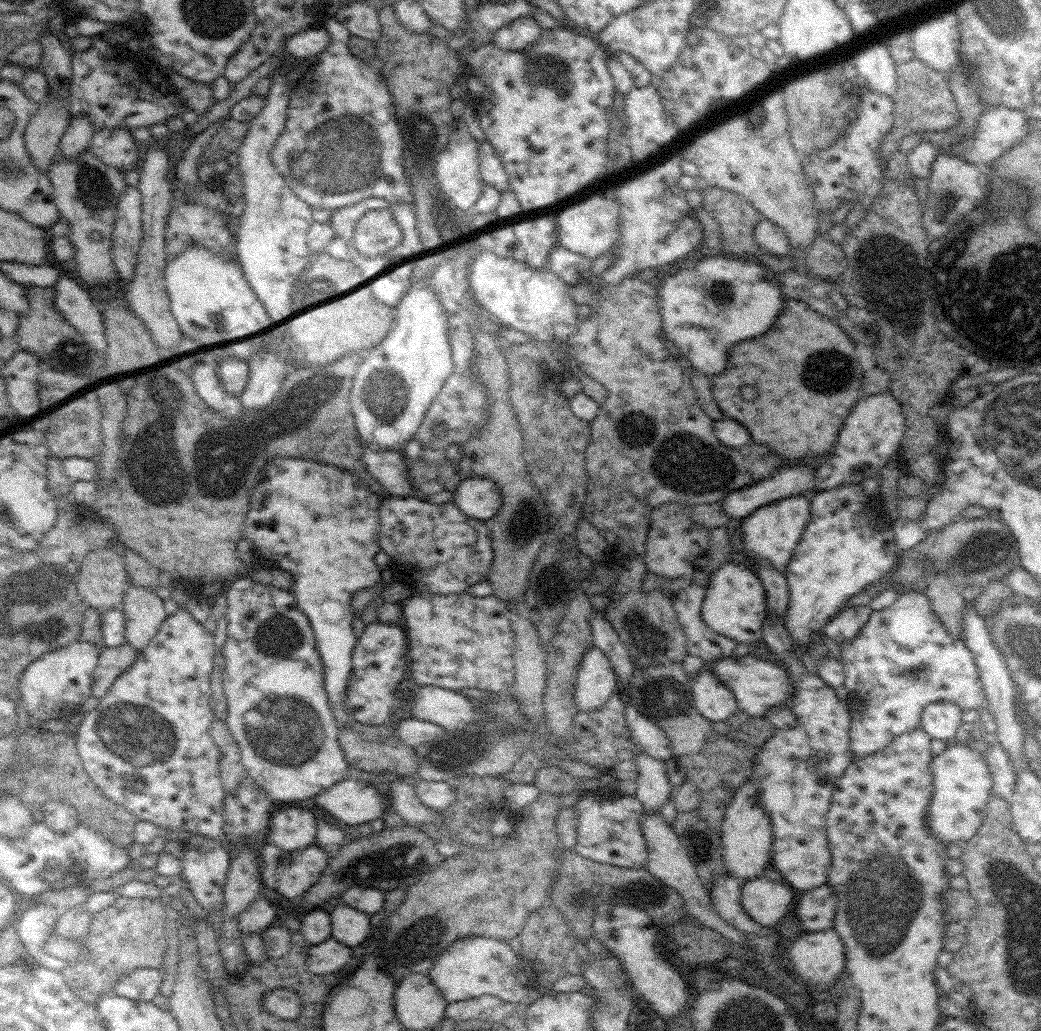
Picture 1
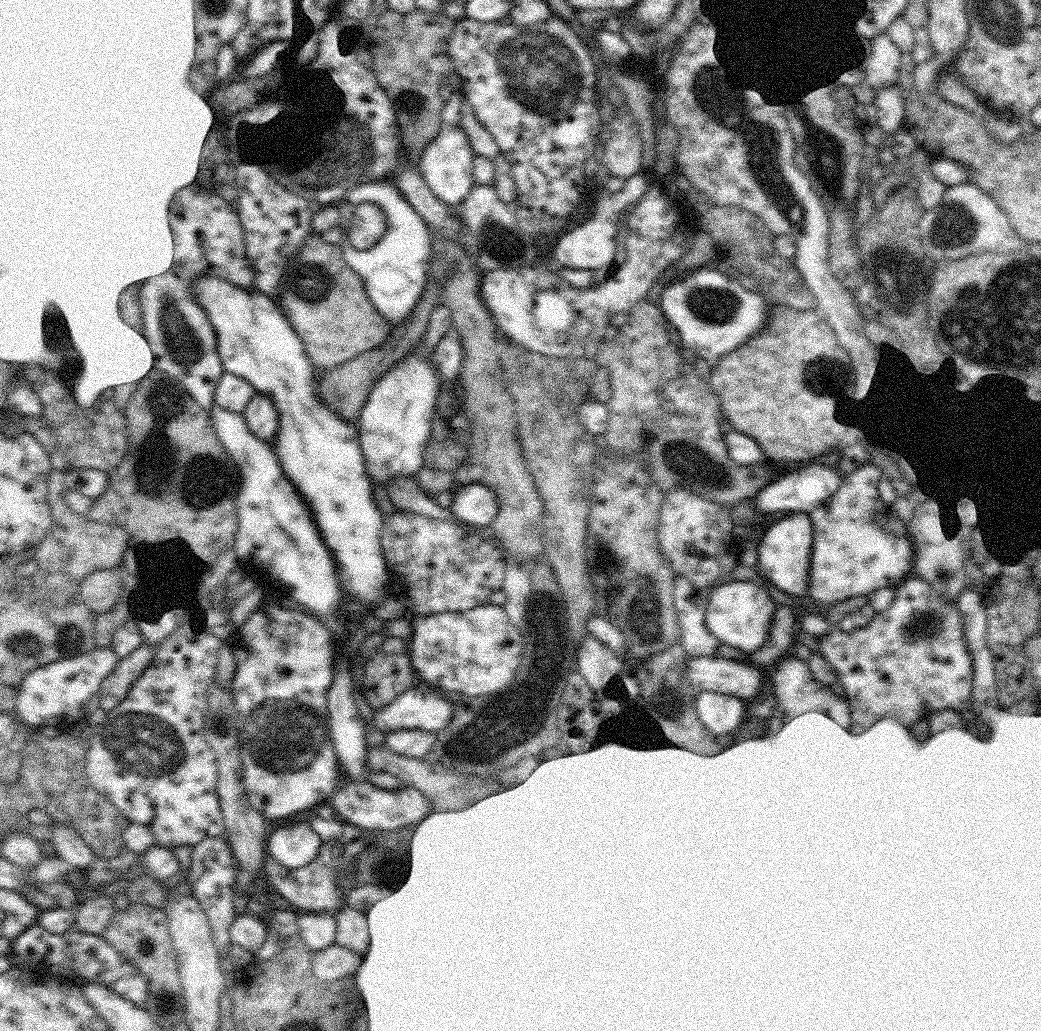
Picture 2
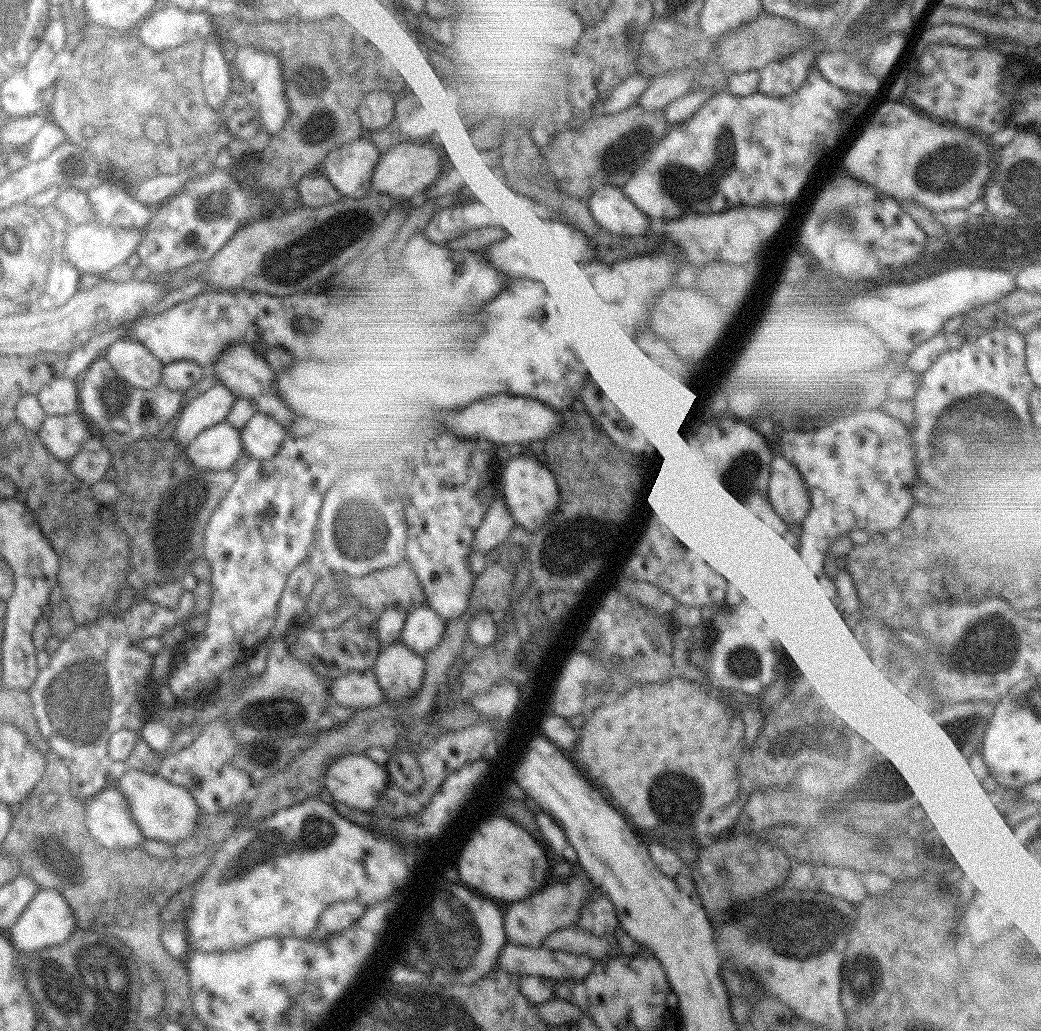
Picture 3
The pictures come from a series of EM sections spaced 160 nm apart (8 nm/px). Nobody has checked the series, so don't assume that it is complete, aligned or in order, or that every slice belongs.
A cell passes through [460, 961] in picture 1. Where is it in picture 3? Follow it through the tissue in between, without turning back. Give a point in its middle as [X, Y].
[13, 529]

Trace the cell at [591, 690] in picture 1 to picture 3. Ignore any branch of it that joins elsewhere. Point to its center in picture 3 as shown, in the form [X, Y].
[423, 630]

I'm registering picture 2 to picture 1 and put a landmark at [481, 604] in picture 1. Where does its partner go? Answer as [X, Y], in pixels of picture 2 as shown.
[484, 610]

